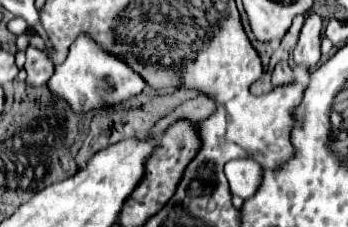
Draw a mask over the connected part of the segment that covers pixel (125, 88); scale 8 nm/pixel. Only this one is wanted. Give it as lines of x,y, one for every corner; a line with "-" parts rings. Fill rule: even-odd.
80,36
68,52
68,58
56,66
54,76
48,80
46,88
52,96
62,98
76,114
88,114
92,110
112,108
116,104
128,102
130,98
136,98
144,90
144,80
134,74
126,64
122,64
118,58
110,56
108,52
102,52
90,36
-
114,82
114,84
106,84

